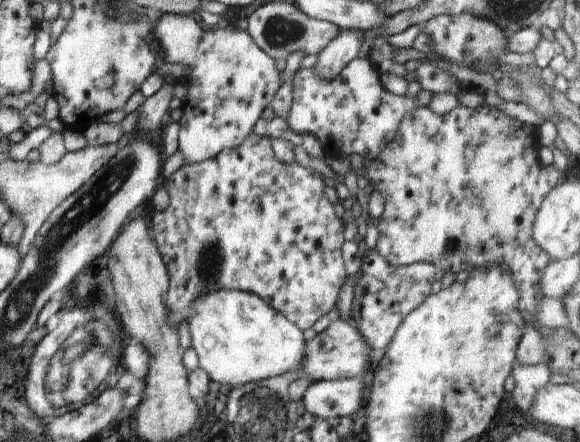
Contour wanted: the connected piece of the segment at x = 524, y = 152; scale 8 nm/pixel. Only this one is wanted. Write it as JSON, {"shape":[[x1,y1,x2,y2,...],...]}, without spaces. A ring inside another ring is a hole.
{"shape":[[459,103,443,116,435,115,428,106,424,106,403,116,395,138,367,168,352,171,357,177,365,176,375,185,375,192,383,196,384,212,377,224,379,238,376,250,385,262,397,267,429,262,435,269,441,268,445,273,453,274,465,270,471,273,477,266,492,268,505,264,519,292,519,312,525,325,547,336,553,328,540,325,536,314,545,298,539,278,553,258,533,240,533,220,543,198,561,183,561,173,554,164,545,166,540,161,538,135,536,130,490,105,471,109]]}

